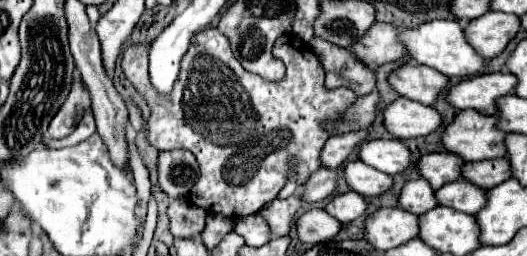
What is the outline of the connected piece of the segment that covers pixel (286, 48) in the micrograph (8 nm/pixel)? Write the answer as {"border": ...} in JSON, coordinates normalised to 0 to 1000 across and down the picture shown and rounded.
{"border":[[[414,109],[383,117],[364,156],[357,211],[345,227],[345,273],[326,367],[304,383],[281,320],[281,188],[258,172],[235,195],[235,289],[288,422],[288,453],[277,477],[277,539],[300,586],[353,578],[372,602],[380,641],[380,695],[364,734],[361,789],[387,820],[417,828],[433,852],[455,852],[493,828],[501,797],[516,789],[535,727],[546,711],[554,633],[562,664],[562,711],[565,727],[577,727],[584,695],[611,648],[607,594],[615,578],[615,555],[626,539],[622,500],[649,477],[657,430],[679,391],[676,359],[660,336],[645,336],[638,352],[615,344],[615,258],[588,195],[588,180],[581,164],[569,164],[569,148],[562,148],[558,133],[531,141],[520,172],[516,211],[543,258],[543,297],[528,320],[501,313],[497,297],[463,273],[444,227],[433,148]]]}

